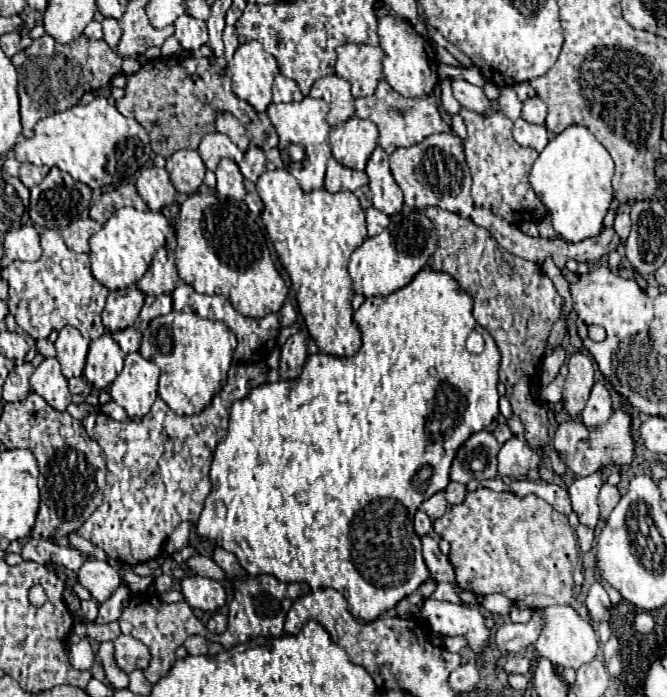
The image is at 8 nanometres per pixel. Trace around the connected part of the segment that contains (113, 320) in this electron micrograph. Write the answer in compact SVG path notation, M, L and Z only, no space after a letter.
M138 287L110 291L106 307L102 311L102 321L106 329L118 331L130 327L144 305L144 293Z

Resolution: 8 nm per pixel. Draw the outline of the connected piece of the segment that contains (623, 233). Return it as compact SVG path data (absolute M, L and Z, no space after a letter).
M618 213L616 221L614 221L614 229L622 237L622 241L626 241L626 237L630 233L630 215L628 213Z

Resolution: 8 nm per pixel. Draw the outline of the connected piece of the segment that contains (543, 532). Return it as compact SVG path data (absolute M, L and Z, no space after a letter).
M478 487L468 493L464 503L450 507L448 513L434 521L434 531L450 543L450 563L456 571L456 581L460 587L472 591L474 595L502 593L518 609L544 609L550 605L572 605L572 573L578 563L578 537L564 513L558 513L542 497L530 493L524 499L502 491L490 491Z

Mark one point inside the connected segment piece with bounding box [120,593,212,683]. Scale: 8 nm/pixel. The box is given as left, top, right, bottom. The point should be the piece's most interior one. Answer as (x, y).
(161, 627)

